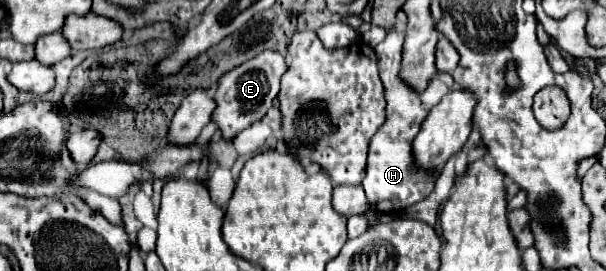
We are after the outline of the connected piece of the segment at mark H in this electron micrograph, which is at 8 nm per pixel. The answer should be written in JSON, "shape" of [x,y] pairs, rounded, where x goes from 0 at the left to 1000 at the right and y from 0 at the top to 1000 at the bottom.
{"shape":[[[657,100],[640,107],[637,144],[617,181],[624,203],[624,247],[627,247],[627,292],[637,328],[637,454],[624,476],[617,513],[611,520],[611,565],[607,565],[607,624],[604,653],[597,668],[597,690],[604,705],[607,749],[620,779],[637,786],[660,786],[670,764],[677,764],[686,742],[696,742],[710,720],[719,668],[719,631],[700,631],[683,601],[680,579],[680,513],[693,483],[693,461],[703,432],[703,410],[696,395],[693,351],[686,336],[677,336],[660,292],[660,218],[663,218],[663,159],[667,122],[657,114]]]}

